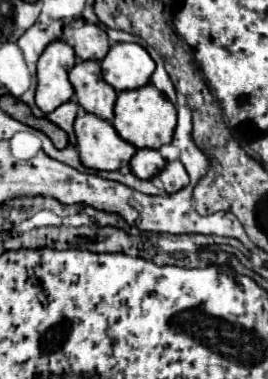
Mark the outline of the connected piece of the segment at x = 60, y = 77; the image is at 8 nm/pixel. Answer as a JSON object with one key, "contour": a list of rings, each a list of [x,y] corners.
{"contour":[[[58,39],[44,49],[38,59],[38,87],[36,87],[36,105],[40,111],[50,113],[62,103],[70,101],[74,89],[68,81],[68,71],[76,65],[74,49]]]}

